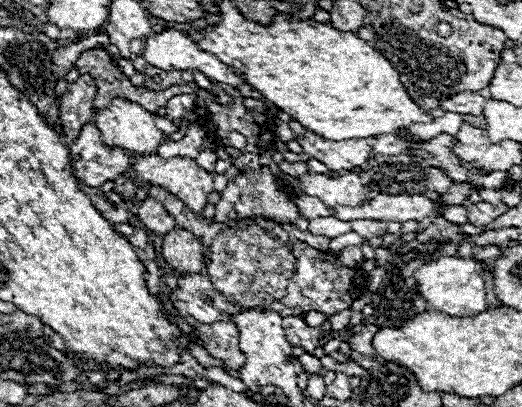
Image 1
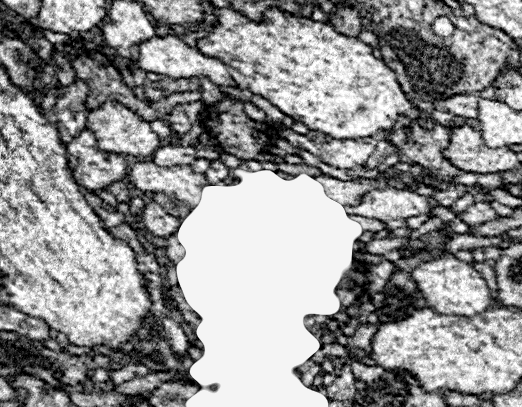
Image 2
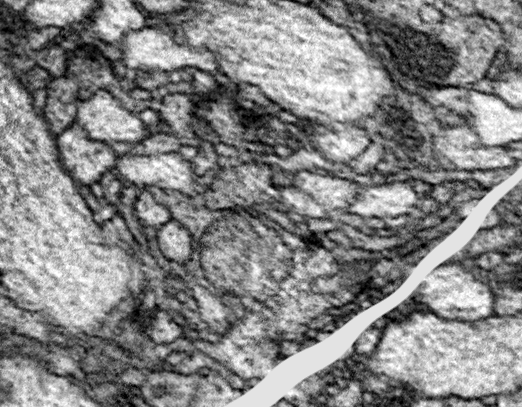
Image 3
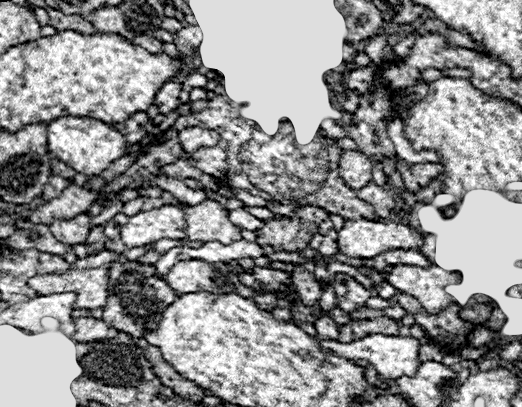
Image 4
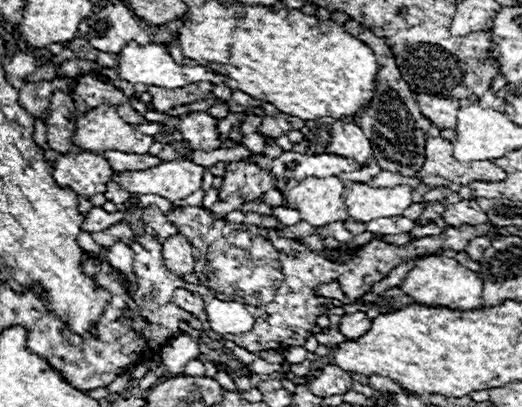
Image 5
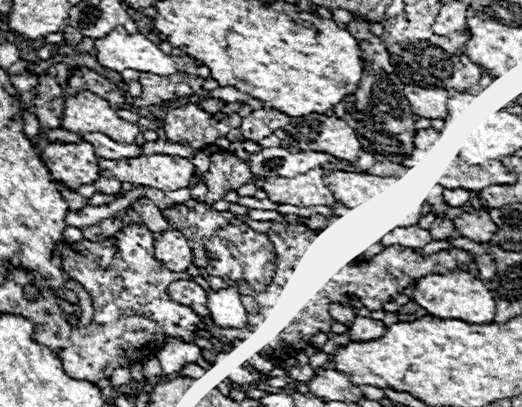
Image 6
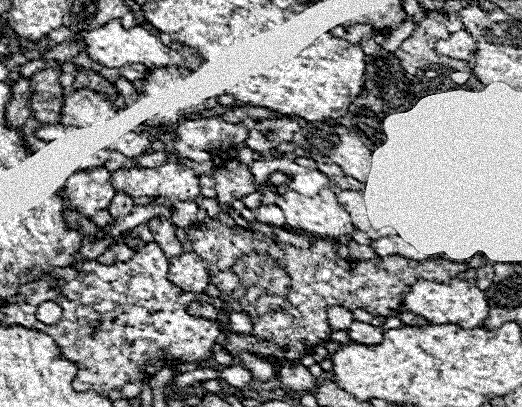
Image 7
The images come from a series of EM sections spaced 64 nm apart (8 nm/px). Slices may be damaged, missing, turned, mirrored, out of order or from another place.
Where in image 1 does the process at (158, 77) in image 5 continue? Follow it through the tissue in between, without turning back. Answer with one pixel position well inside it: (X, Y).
(171, 50)

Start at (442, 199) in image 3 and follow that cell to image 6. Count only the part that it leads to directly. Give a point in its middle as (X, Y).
(443, 228)

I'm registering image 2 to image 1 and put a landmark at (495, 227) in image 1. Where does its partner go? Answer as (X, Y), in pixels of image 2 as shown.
(497, 228)

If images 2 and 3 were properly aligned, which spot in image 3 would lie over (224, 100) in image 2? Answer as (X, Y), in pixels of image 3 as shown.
(213, 88)

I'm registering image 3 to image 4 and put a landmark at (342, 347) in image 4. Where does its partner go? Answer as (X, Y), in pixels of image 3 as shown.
(194, 63)

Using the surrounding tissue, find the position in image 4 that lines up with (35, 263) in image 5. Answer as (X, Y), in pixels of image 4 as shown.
(499, 136)

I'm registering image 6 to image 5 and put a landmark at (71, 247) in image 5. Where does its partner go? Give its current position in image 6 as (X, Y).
(63, 244)

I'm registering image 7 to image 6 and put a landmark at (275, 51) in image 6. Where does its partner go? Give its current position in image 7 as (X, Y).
(288, 68)

